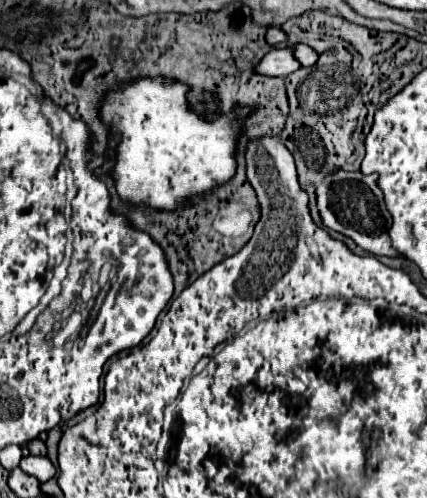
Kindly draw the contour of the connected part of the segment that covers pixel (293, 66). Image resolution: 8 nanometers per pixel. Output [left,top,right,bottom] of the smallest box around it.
[258,46,300,76]

